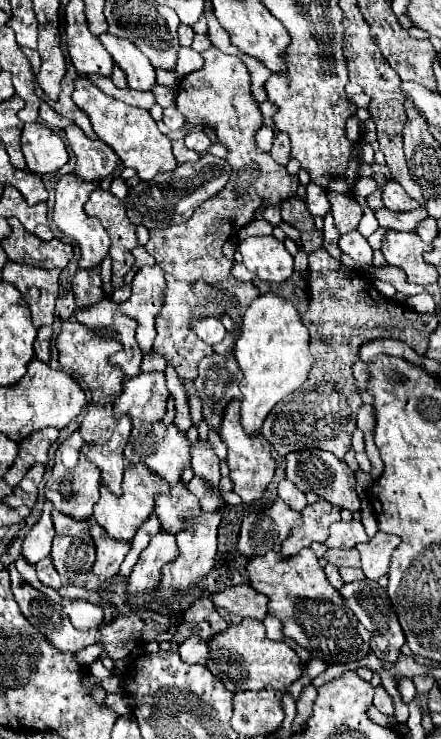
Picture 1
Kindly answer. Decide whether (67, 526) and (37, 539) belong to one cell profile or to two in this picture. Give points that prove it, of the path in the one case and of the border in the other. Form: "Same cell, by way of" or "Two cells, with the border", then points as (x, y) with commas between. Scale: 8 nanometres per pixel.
Two cells, with the border (54, 508), (52, 510), (51, 517), (53, 520), (53, 527), (56, 536)

